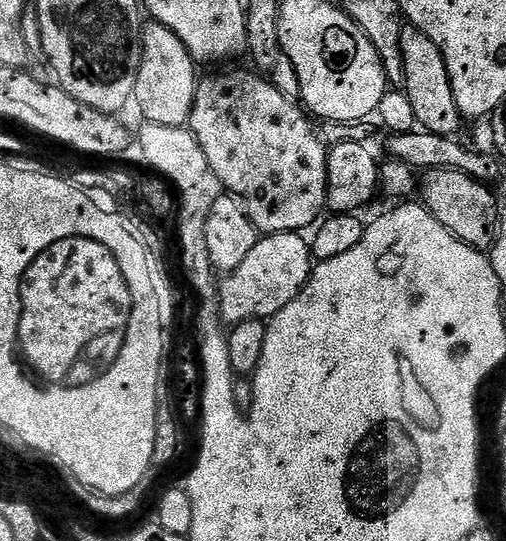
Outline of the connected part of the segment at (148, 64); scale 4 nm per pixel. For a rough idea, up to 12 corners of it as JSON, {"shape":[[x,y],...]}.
{"shape":[[142,27],[133,101],[145,121],[186,126],[196,63],[176,32]]}

